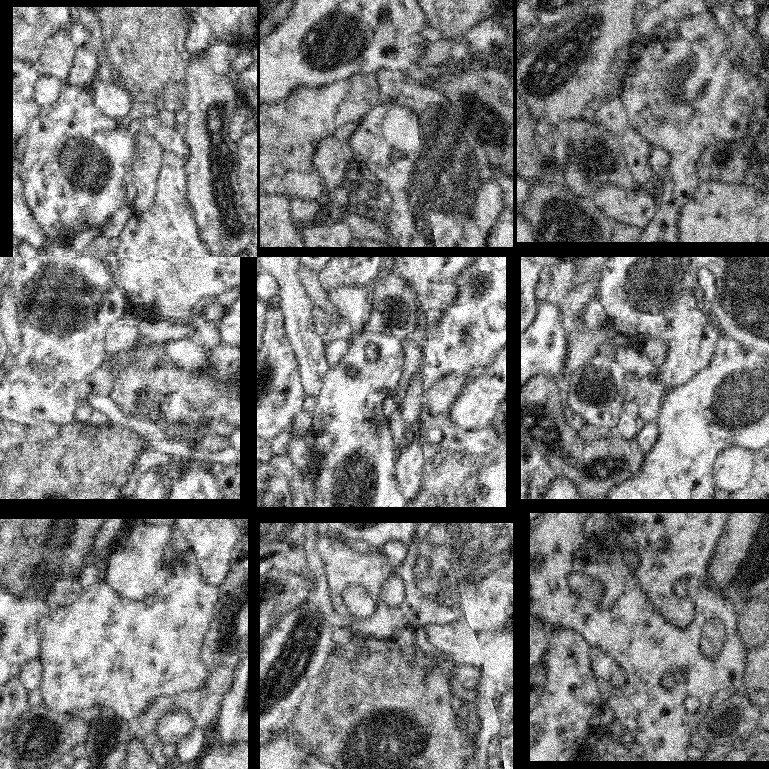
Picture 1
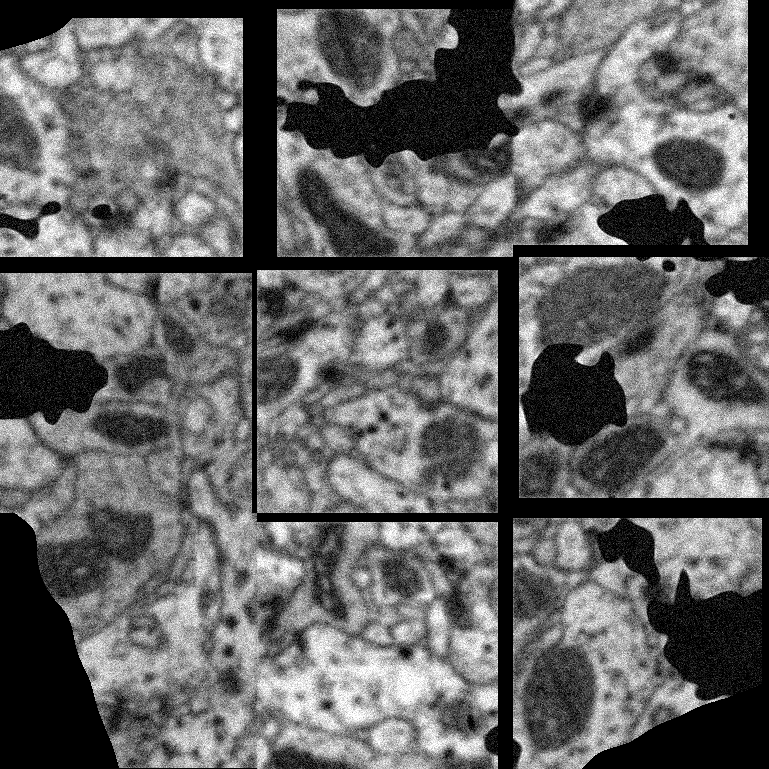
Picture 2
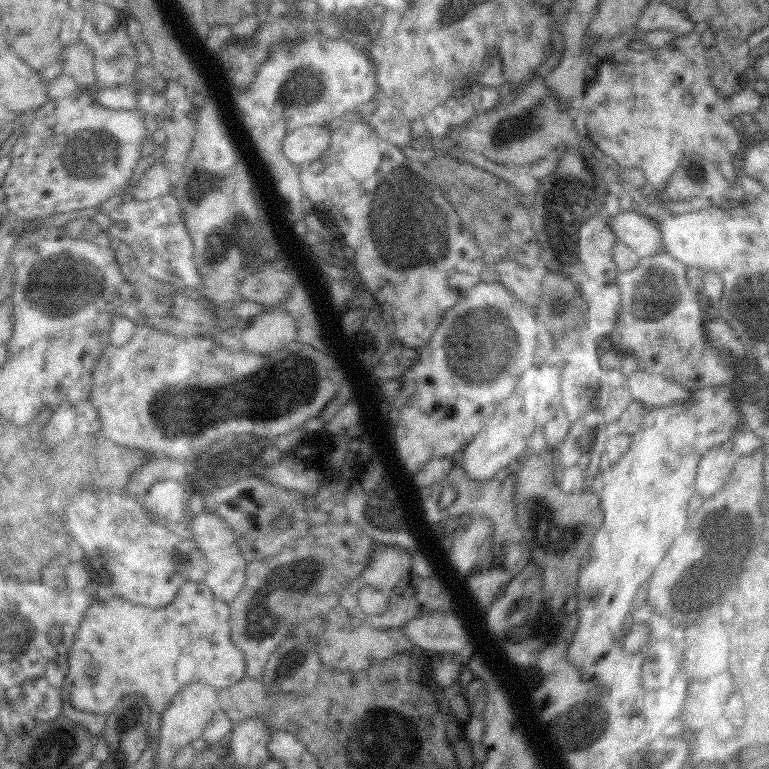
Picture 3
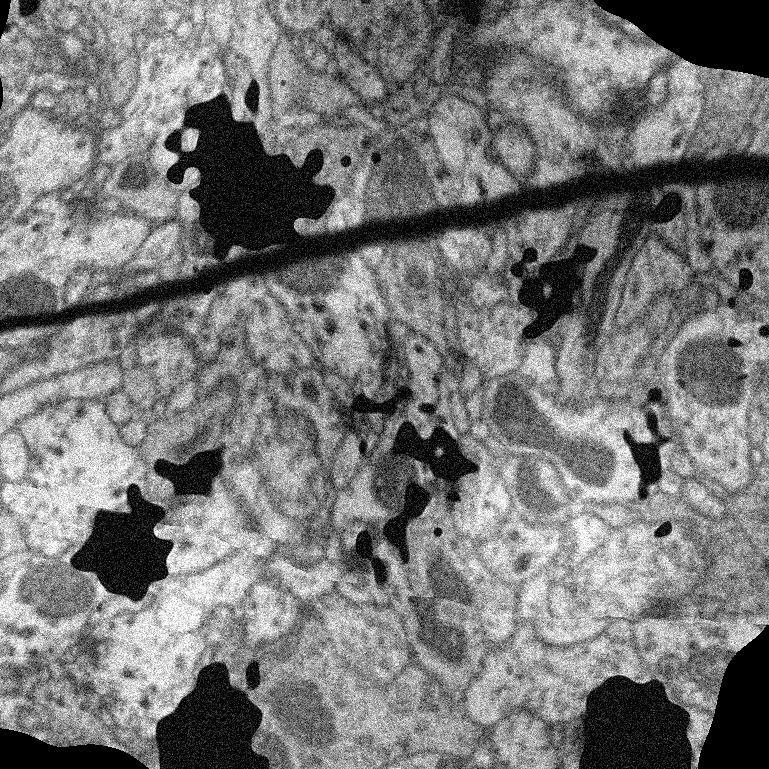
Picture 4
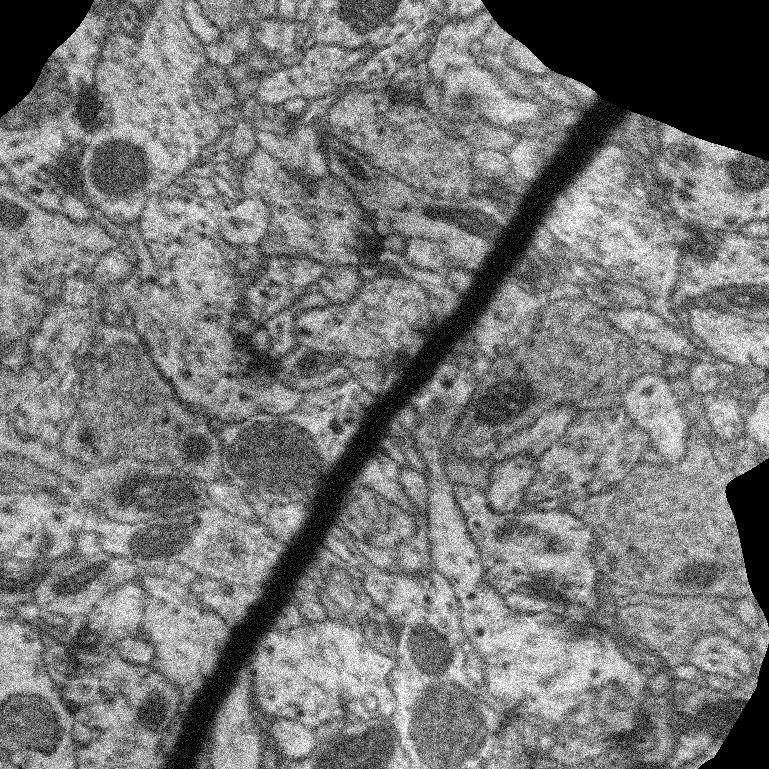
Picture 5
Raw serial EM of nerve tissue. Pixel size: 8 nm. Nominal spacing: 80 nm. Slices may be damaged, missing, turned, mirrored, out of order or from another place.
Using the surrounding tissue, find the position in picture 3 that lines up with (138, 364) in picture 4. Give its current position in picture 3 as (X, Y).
(618, 388)

